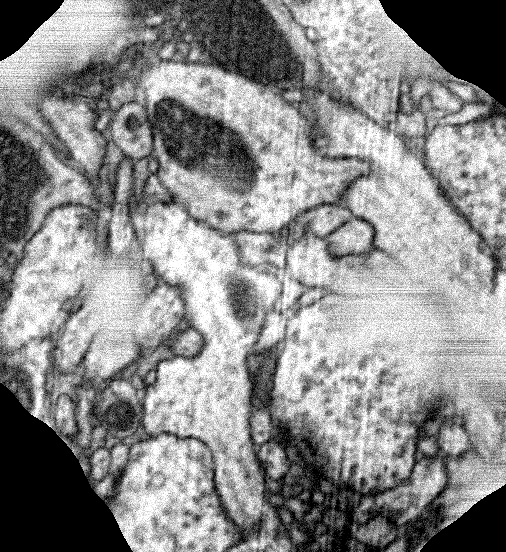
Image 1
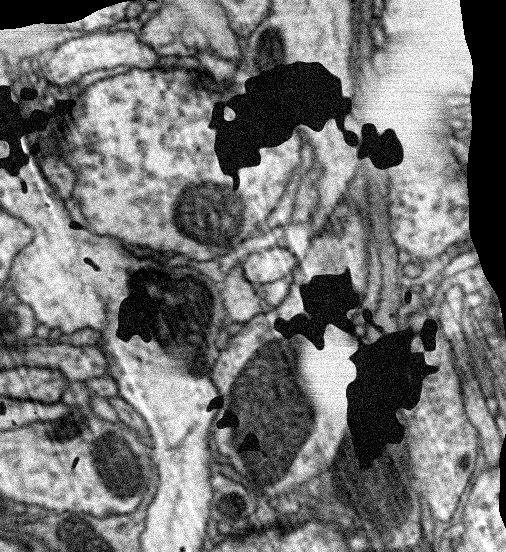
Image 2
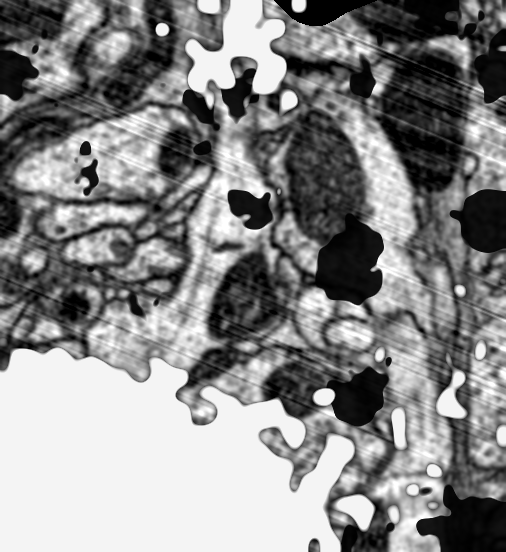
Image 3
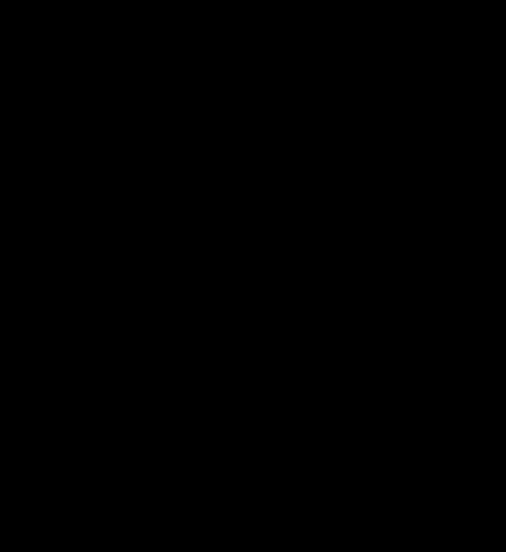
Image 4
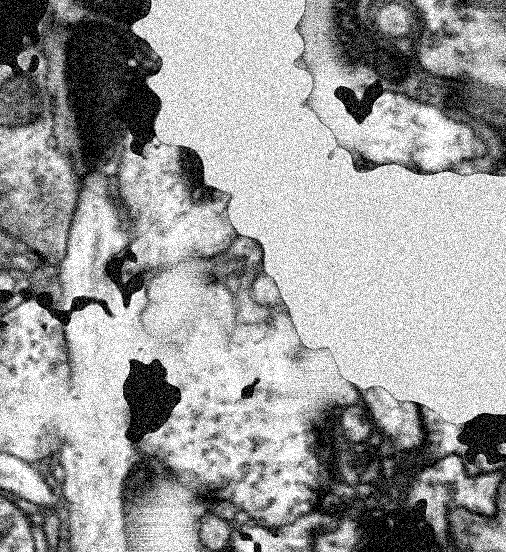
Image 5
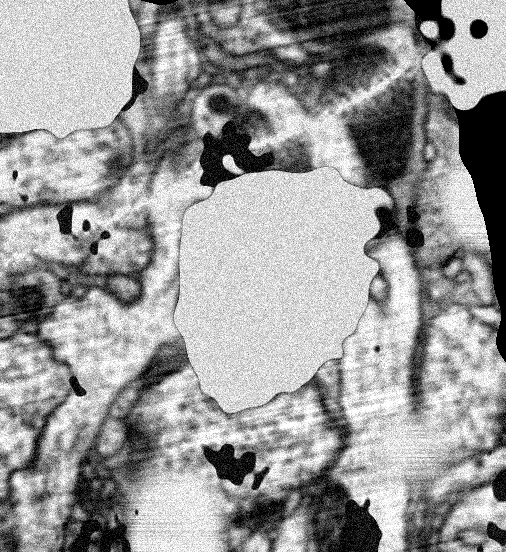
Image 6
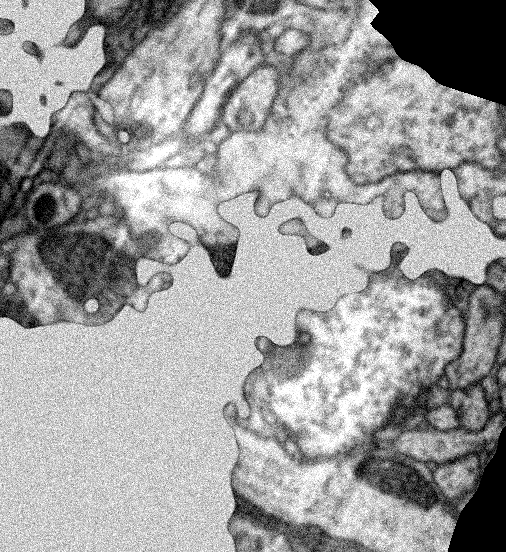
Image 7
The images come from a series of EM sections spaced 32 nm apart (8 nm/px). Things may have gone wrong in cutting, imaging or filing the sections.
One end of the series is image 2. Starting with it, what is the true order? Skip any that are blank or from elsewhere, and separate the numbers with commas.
2, 3, 7, 6, 1, 5

